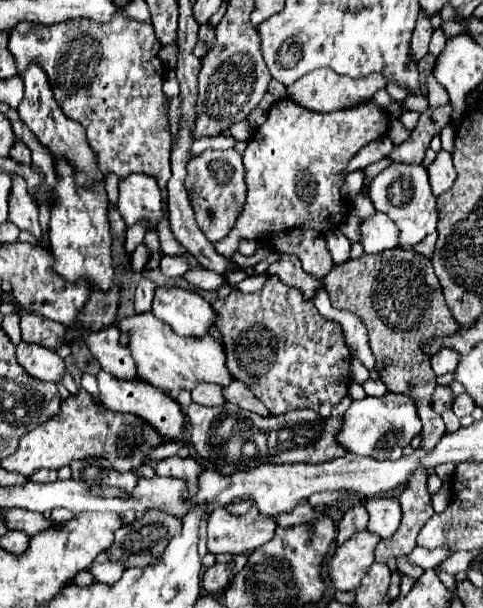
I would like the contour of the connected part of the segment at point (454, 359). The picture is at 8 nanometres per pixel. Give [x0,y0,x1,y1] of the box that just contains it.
[431,348,459,376]

